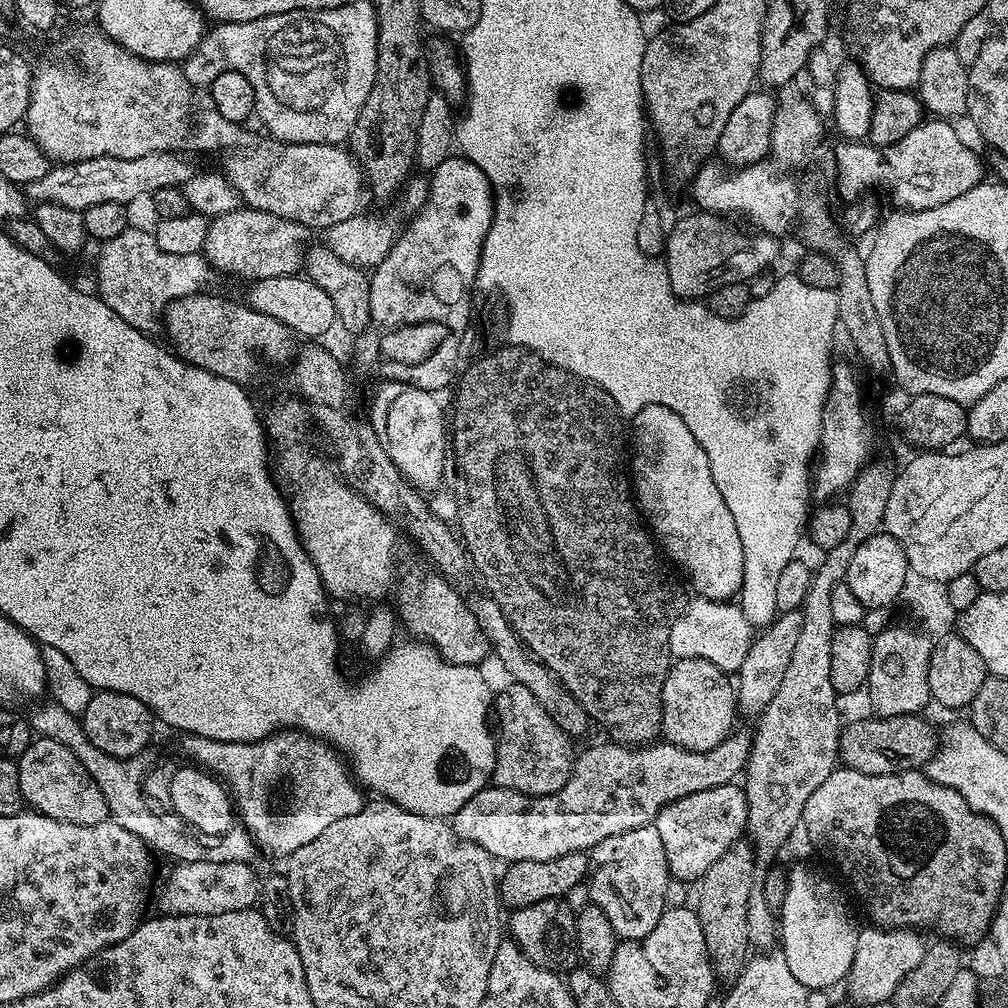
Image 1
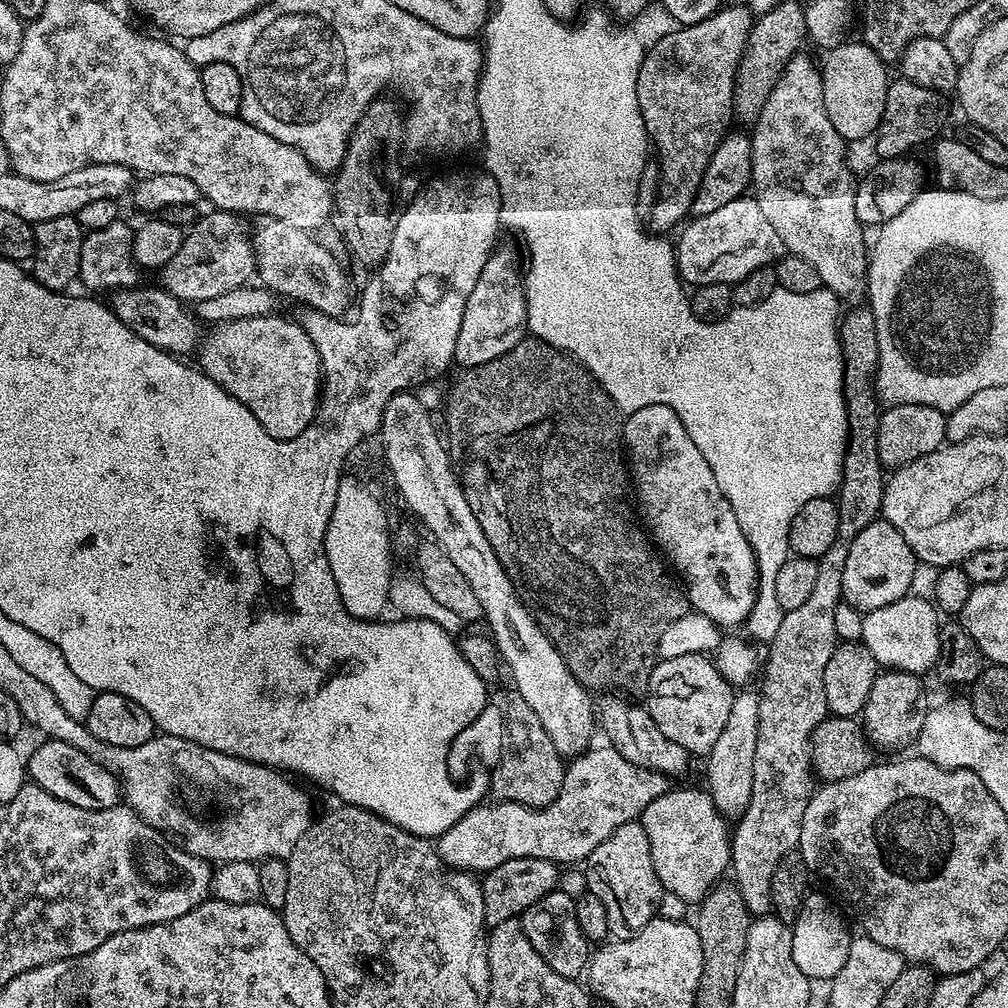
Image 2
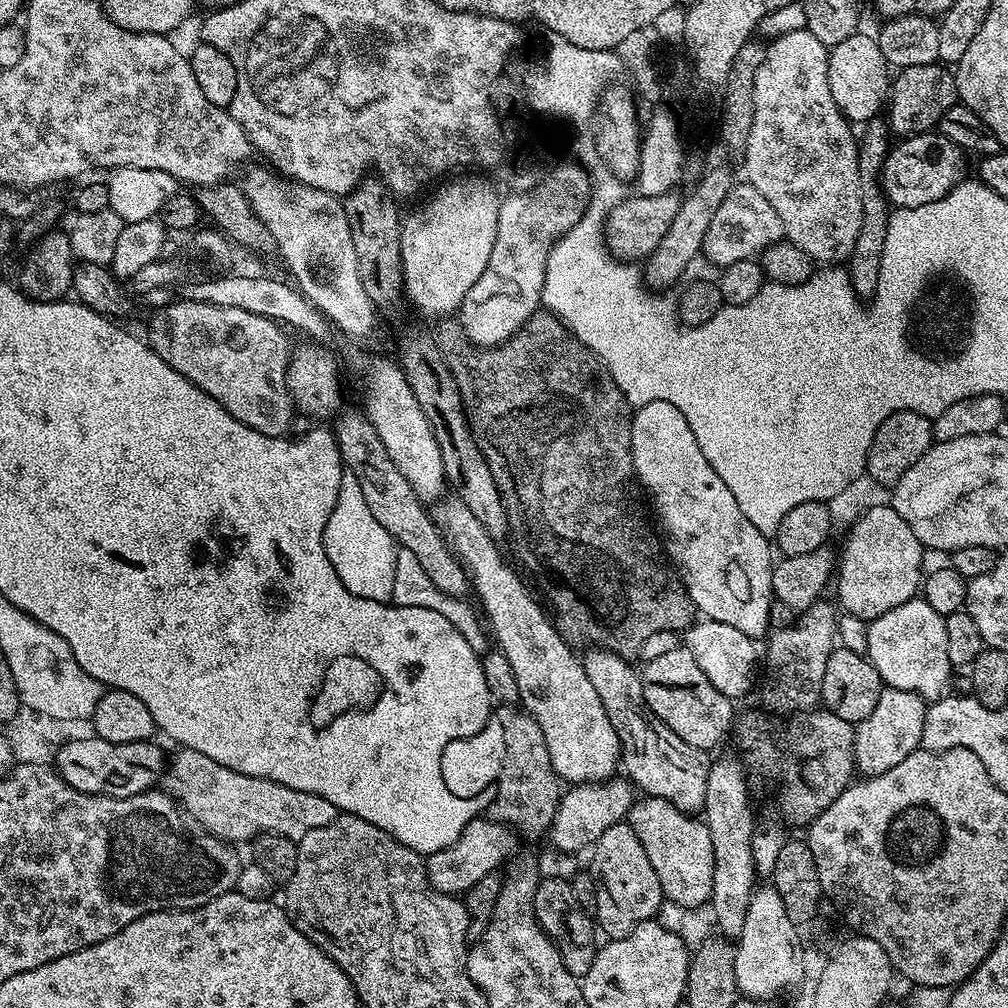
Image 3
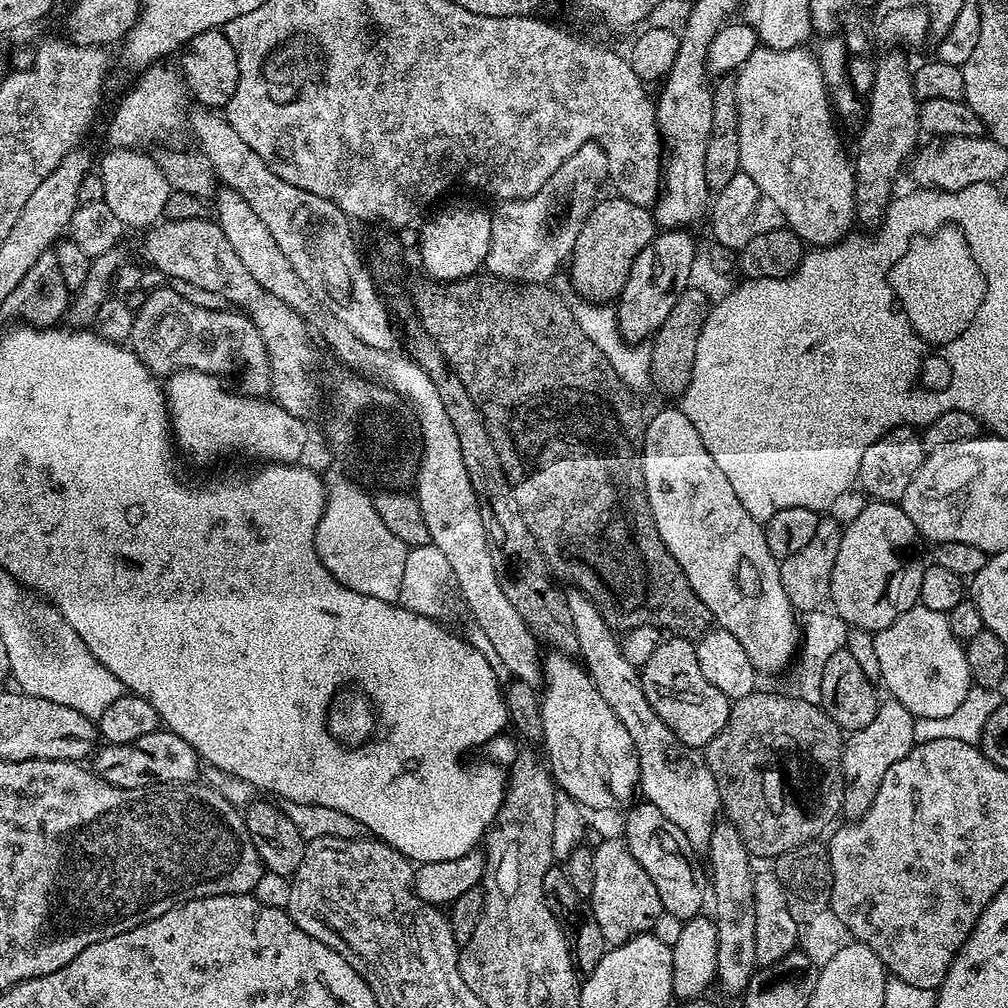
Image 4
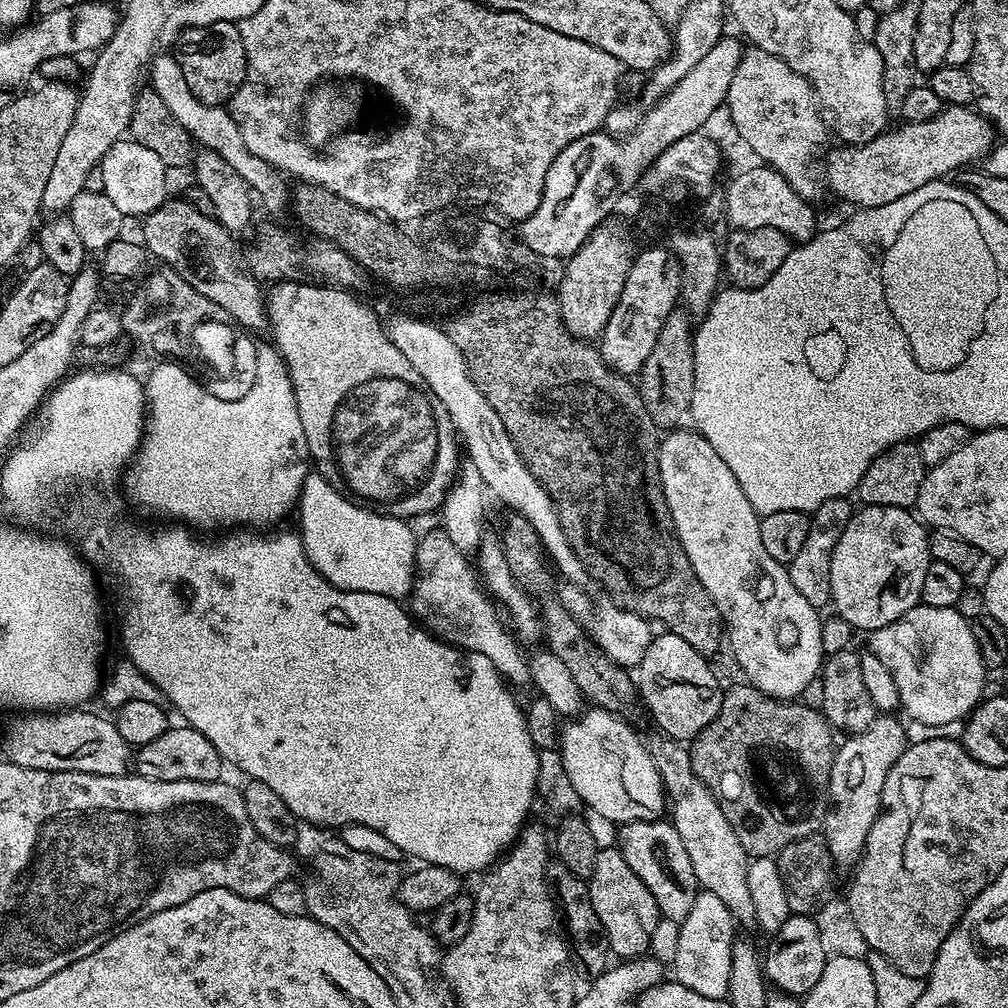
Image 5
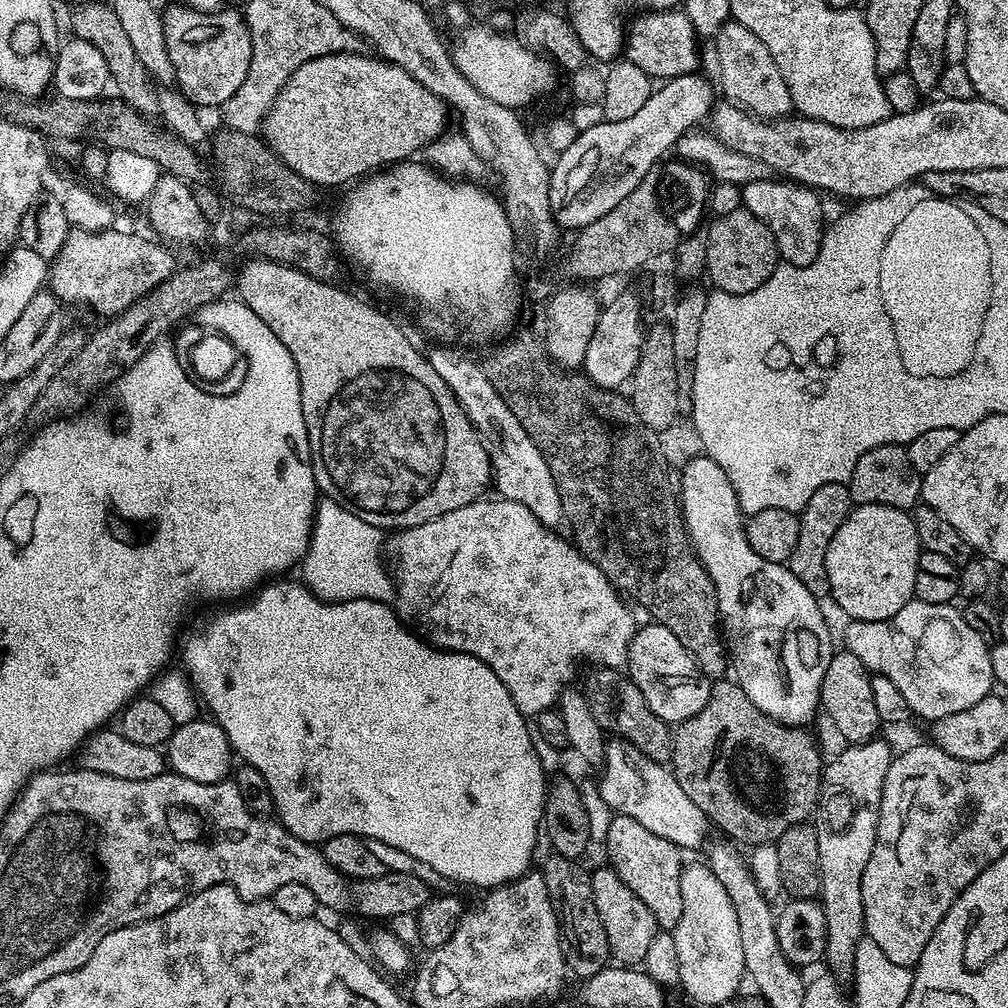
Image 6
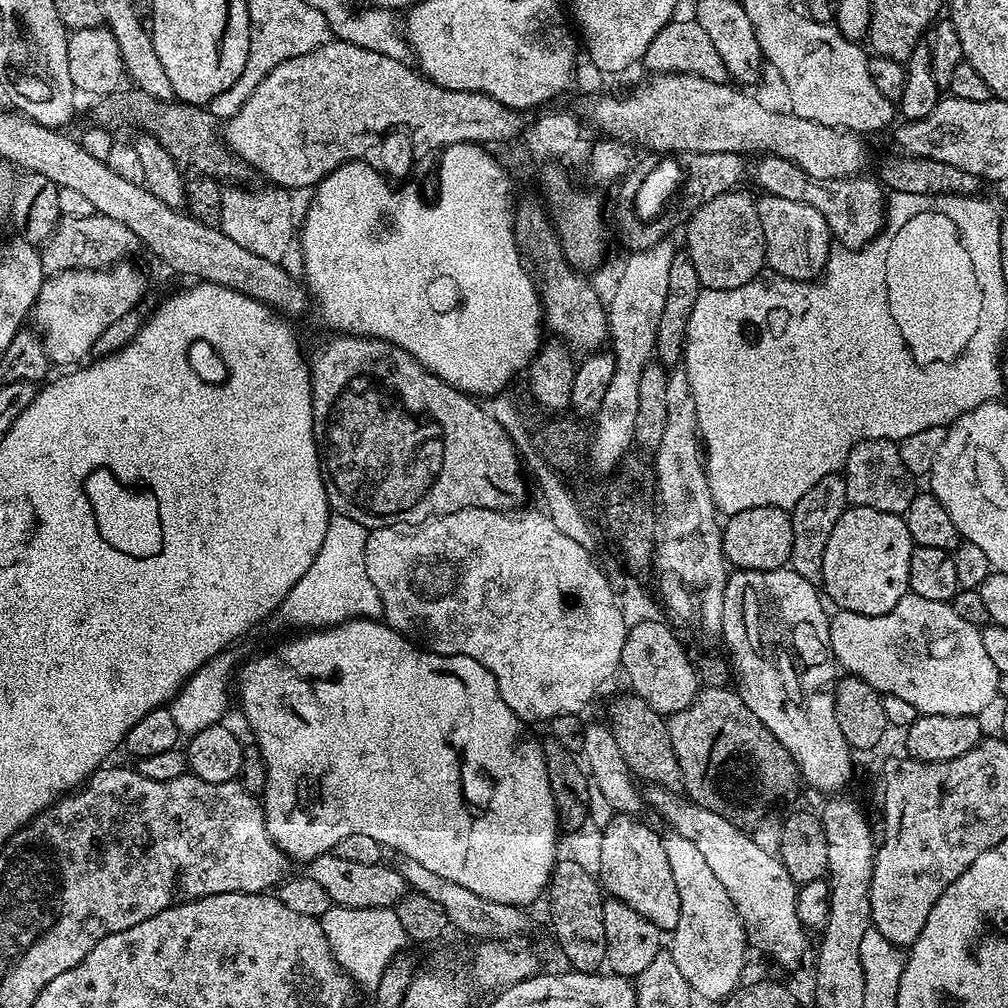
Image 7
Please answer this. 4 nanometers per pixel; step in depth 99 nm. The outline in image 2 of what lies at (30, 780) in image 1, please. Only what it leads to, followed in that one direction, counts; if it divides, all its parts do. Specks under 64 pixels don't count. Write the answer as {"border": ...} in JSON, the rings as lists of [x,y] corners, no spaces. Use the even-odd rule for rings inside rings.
{"border":[[[45,739],[29,755],[26,760],[27,775],[31,783],[37,784],[54,794],[54,798],[62,798],[70,802],[70,806],[82,806],[82,810],[98,810],[99,808],[115,808],[121,803],[122,789],[119,780],[108,768],[94,762],[70,742],[58,742]]]}

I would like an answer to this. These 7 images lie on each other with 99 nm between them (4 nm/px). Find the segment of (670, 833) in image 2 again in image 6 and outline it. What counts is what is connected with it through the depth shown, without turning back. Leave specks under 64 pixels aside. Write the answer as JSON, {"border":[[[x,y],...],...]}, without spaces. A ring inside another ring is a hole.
{"border":[[[619,814],[611,817],[608,824],[608,833],[604,836],[604,848],[608,851],[607,863],[634,890],[642,902],[654,914],[657,929],[672,930],[678,926],[682,917],[681,877],[683,872],[681,849],[674,842],[666,842],[666,838],[658,838],[658,834],[646,830],[634,818]]]}

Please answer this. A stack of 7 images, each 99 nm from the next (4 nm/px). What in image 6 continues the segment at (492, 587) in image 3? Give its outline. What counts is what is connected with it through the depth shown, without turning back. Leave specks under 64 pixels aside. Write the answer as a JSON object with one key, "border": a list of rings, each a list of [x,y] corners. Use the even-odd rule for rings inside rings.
{"border":[[[612,738],[604,745],[604,759],[600,770],[600,796],[604,799],[606,807],[613,808],[611,810],[613,813],[634,818],[634,822],[646,826],[646,830],[658,834],[658,838],[666,838],[666,842],[674,842],[681,850],[696,848],[707,838],[708,828],[710,829],[708,817],[702,814],[702,810],[698,810],[698,806],[694,806],[694,802],[690,802],[690,798],[686,798],[682,786],[678,786],[678,778],[671,767],[646,758],[646,754],[642,754],[642,750],[638,750],[630,742]]]}

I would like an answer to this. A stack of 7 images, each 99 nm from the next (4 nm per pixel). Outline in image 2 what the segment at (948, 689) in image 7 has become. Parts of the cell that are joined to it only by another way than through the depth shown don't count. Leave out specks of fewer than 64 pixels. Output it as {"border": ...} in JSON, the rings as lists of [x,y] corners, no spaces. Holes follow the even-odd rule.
{"border":[[[909,594],[898,602],[890,602],[890,606],[882,606],[882,610],[864,613],[862,643],[874,654],[881,669],[925,674],[936,667],[942,620],[931,599],[916,595]]]}

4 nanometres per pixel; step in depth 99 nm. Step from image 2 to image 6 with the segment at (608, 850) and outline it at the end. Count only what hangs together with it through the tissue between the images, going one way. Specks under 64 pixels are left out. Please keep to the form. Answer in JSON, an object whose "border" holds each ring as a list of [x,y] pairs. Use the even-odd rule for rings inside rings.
{"border":[[[610,866],[604,868],[592,868],[592,893],[594,894],[594,906],[598,910],[598,918],[602,918],[602,930],[606,930],[606,942],[611,959],[620,966],[640,966],[646,958],[646,950],[650,950],[650,942],[658,931],[654,914],[642,898],[618,878],[618,874]]]}

